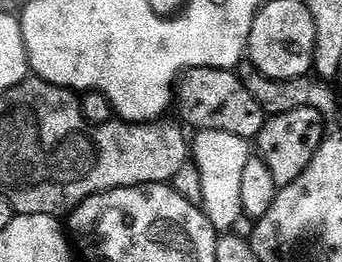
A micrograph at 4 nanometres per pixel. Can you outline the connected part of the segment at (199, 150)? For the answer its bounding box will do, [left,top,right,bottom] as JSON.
[191,131,251,233]

